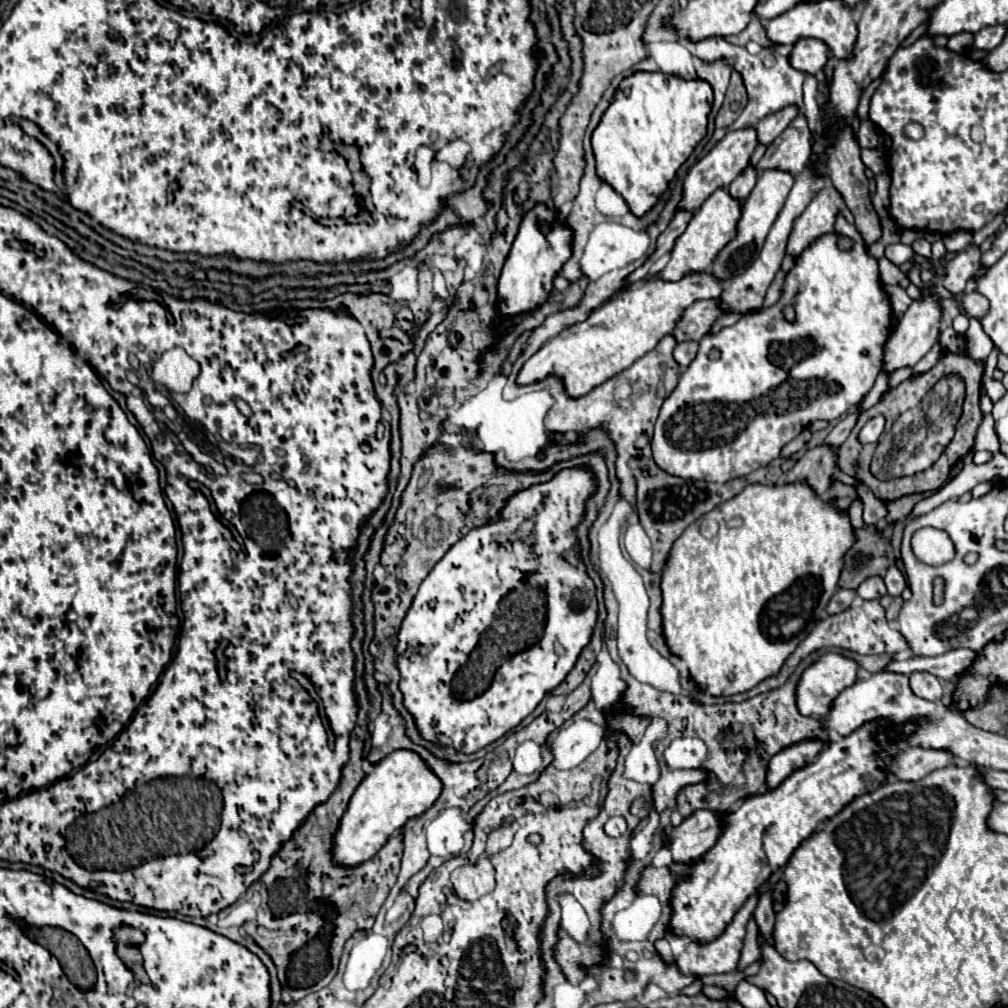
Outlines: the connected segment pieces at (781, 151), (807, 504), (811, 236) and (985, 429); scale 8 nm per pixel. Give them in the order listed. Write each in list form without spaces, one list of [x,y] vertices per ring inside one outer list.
[[[796,116],[790,126],[768,146],[762,160],[756,164],[758,172],[764,172],[768,168],[790,172],[796,176],[808,162],[812,152],[810,144],[810,130],[806,126],[804,116]]]
[[[804,482],[782,484],[782,486],[762,486],[762,484],[746,486],[740,494],[722,502],[722,506],[716,506],[702,518],[698,518],[698,522],[692,522],[682,532],[682,536],[676,538],[676,542],[670,550],[670,558],[666,560],[666,566],[662,568],[662,582],[660,582],[662,636],[666,640],[668,650],[686,662],[690,678],[702,688],[704,694],[732,696],[732,694],[740,694],[740,692],[754,688],[762,680],[778,674],[784,660],[796,650],[796,646],[802,642],[802,638],[806,638],[806,634],[818,624],[828,600],[832,598],[832,594],[838,586],[842,558],[852,544],[854,544],[854,532],[852,532],[852,524],[850,524],[846,512],[832,508],[830,504],[824,504]]]
[[[832,184],[820,190],[810,206],[794,220],[786,252],[796,258],[806,246],[810,246],[810,242],[820,238],[822,234],[830,234],[834,230],[834,222],[842,204],[842,194],[838,194]]]
[[[990,414],[984,416],[982,424],[976,430],[974,450],[990,450],[990,452],[1000,450],[1000,442],[998,442],[998,436],[996,436],[996,430],[994,430],[994,418]]]

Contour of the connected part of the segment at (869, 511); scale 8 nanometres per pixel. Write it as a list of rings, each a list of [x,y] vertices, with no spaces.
[[[858,484],[856,490],[858,490],[858,496],[864,502],[864,522],[866,524],[876,524],[878,520],[886,518],[886,506],[884,506],[882,500],[874,498],[874,494],[864,484]]]

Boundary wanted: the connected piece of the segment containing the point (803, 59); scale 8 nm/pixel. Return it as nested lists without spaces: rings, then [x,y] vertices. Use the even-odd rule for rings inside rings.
[[[802,38],[794,42],[794,48],[790,52],[790,64],[806,74],[820,76],[824,70],[824,64],[828,60],[828,46],[822,40],[816,38]]]

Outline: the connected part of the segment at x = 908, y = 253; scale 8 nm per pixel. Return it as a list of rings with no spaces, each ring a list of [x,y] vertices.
[[[896,242],[896,244],[888,244],[886,246],[886,252],[884,252],[884,256],[890,260],[890,262],[894,262],[894,264],[904,264],[904,262],[908,262],[910,258],[912,258],[912,248],[910,246],[906,246],[906,244],[900,244],[900,242]]]

